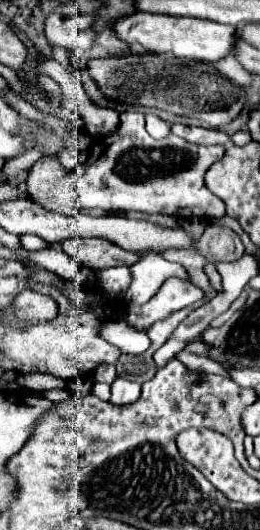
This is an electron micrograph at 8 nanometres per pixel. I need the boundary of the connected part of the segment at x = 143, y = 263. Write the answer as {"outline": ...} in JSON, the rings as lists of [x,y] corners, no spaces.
{"outline":[[[141,258],[129,270],[131,270],[131,284],[125,294],[125,300],[129,304],[149,302],[157,294],[161,284],[171,276],[189,280],[189,272],[181,264],[167,262],[165,258]]]}

